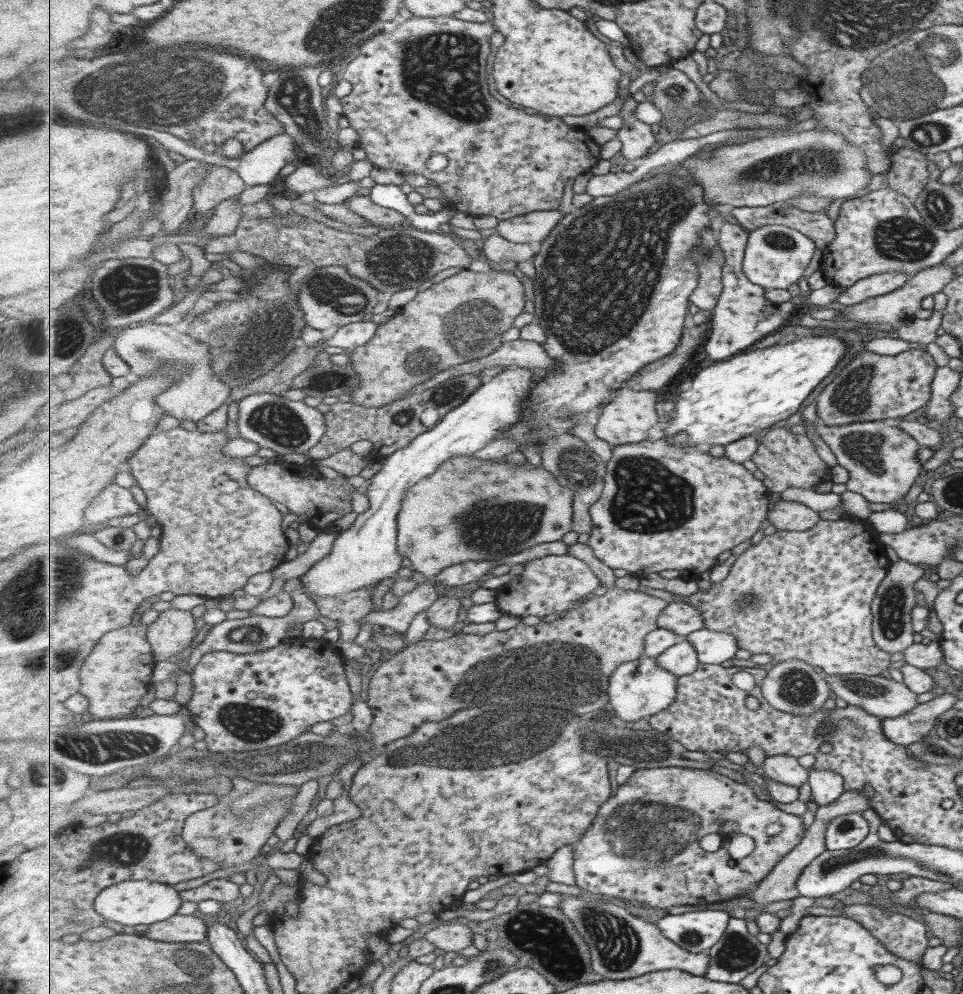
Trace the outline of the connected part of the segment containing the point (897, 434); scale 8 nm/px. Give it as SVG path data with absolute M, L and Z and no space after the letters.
M890 421L856 422L844 426L820 423L816 431L835 454L837 464L847 470L847 490L862 494L869 503L901 503L923 469L916 457L922 446L913 436Z

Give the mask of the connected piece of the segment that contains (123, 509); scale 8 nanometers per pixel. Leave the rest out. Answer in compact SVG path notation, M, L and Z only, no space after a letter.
M114 482L106 486L106 490L100 492L88 506L84 532L96 534L100 529L113 527L108 525L108 520L132 516L132 514L143 516L145 513L146 509L134 498L132 490Z

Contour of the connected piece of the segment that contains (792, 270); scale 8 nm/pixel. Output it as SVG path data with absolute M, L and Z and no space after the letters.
M776 224L753 228L745 256L745 271L750 280L756 284L768 289L788 290L790 286L798 284L804 278L808 262L814 256L814 252L816 252L814 242L800 230Z

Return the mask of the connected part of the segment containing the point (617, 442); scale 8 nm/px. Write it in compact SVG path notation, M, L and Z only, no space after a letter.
M630 387L619 389L612 401L604 406L600 422L597 424L598 436L614 447L644 442L650 436L650 430L660 422L660 414L656 408L658 398L660 396L656 391L637 391Z

